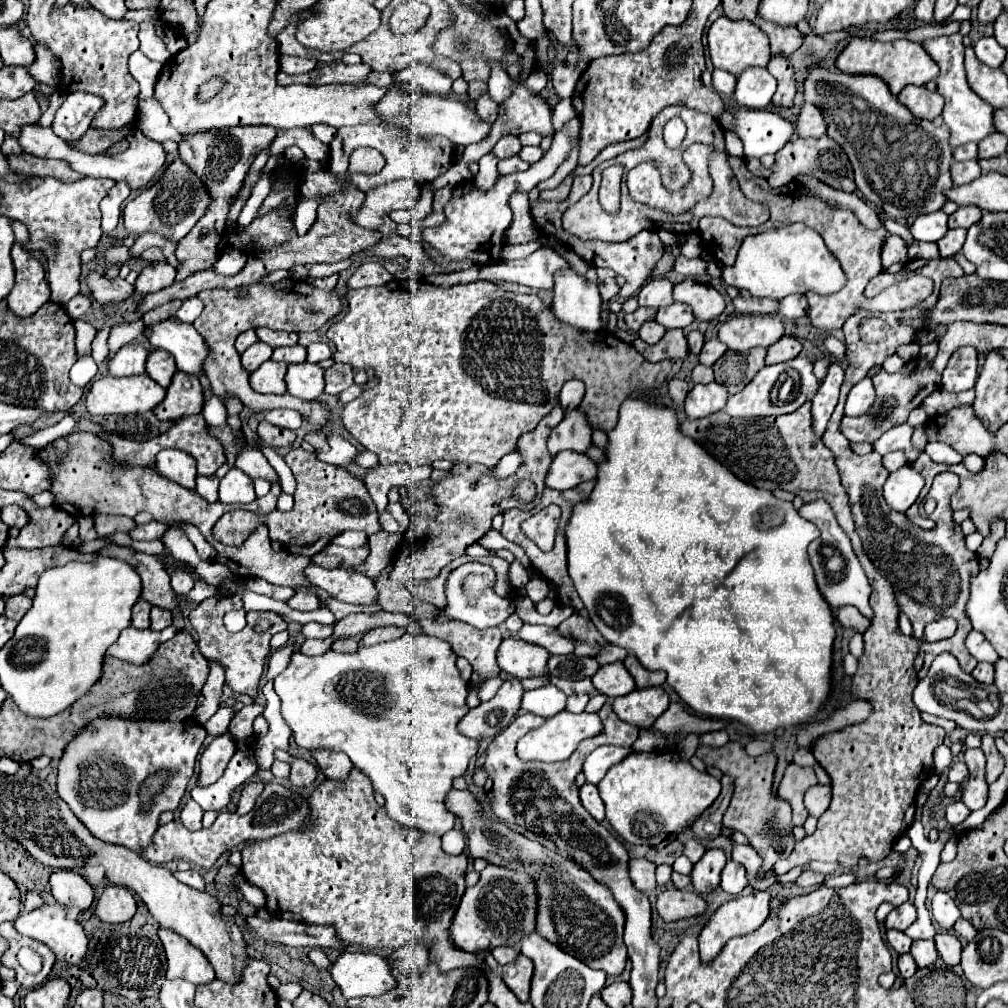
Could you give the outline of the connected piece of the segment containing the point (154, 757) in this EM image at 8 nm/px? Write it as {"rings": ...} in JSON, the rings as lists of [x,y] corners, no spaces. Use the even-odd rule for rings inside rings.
{"rings":[[[100,716],[76,732],[76,736],[64,748],[58,764],[56,792],[92,832],[92,836],[102,842],[138,850],[154,836],[160,812],[178,808],[186,784],[194,774],[194,762],[204,738],[206,730],[196,718],[170,722]],[[156,772],[168,772],[170,778],[162,792],[156,794],[152,804],[146,808],[138,796],[140,784]]]}

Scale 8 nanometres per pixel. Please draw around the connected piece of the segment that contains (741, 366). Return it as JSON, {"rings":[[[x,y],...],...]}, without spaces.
{"rings":[[[752,348],[752,350],[746,350],[746,352],[728,350],[714,364],[716,382],[724,384],[730,394],[736,394],[764,366],[764,358],[766,358],[766,348]]]}

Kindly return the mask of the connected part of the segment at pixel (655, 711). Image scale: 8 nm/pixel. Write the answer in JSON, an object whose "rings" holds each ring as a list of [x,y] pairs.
{"rings":[[[662,686],[654,688],[636,688],[634,692],[620,696],[612,702],[614,712],[620,720],[638,726],[638,728],[652,728],[654,720],[664,714],[670,700]]]}

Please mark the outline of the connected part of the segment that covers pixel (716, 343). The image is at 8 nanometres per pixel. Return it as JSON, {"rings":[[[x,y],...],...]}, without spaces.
{"rings":[[[712,338],[712,340],[706,340],[702,352],[700,352],[700,362],[704,366],[712,366],[724,352],[728,350],[726,344],[722,344],[718,338]]]}

